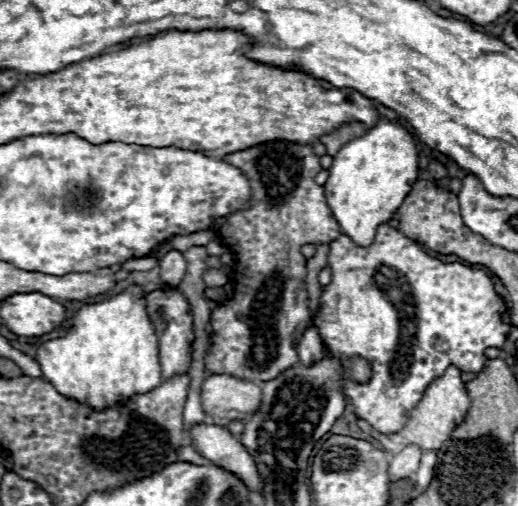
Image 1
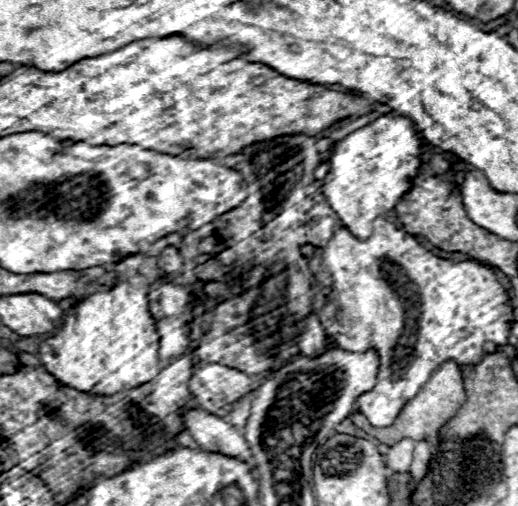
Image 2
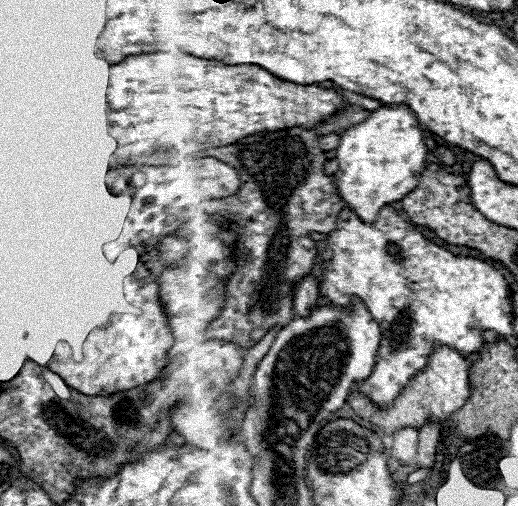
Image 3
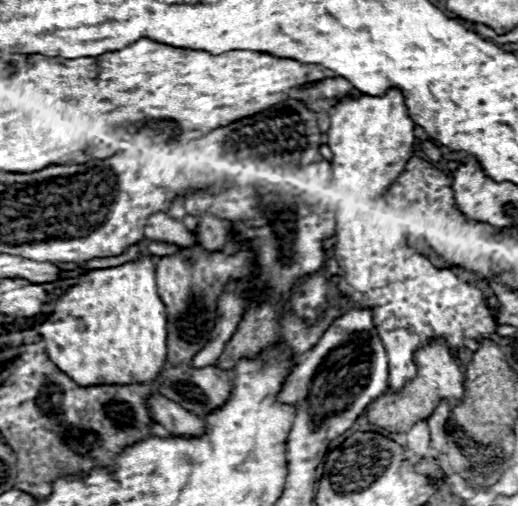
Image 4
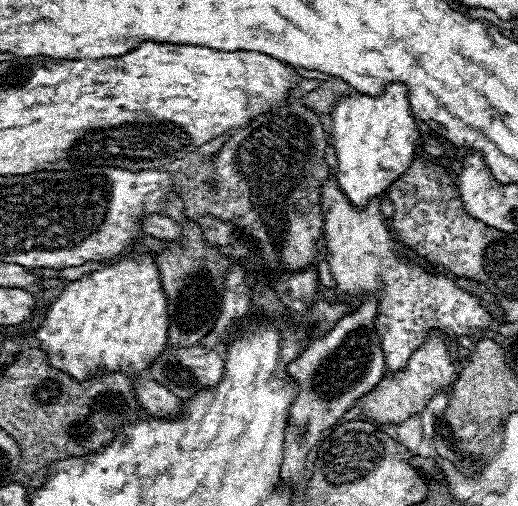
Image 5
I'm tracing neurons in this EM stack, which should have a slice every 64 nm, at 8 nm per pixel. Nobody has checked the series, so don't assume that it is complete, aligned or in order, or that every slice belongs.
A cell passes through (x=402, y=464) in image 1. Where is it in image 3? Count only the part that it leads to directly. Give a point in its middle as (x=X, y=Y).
(x=405, y=443)

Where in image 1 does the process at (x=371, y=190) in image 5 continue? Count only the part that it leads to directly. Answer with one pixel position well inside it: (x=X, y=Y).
(x=370, y=177)

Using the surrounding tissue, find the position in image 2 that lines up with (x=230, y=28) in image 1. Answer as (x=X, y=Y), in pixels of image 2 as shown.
(x=242, y=33)

